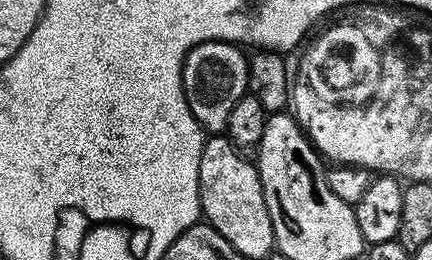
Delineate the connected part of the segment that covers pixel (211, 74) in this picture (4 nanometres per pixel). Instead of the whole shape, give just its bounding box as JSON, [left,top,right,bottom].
[184,39,249,132]

